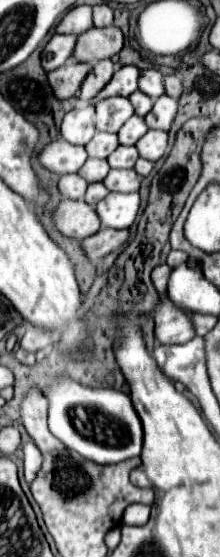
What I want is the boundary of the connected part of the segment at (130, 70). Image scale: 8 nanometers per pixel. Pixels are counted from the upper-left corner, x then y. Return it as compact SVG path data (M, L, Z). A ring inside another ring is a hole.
M124 65L116 71L116 75L110 79L108 87L104 87L104 91L100 91L100 99L112 97L112 95L122 95L122 97L130 97L136 89L138 89L138 79L140 79L142 71L134 65Z

